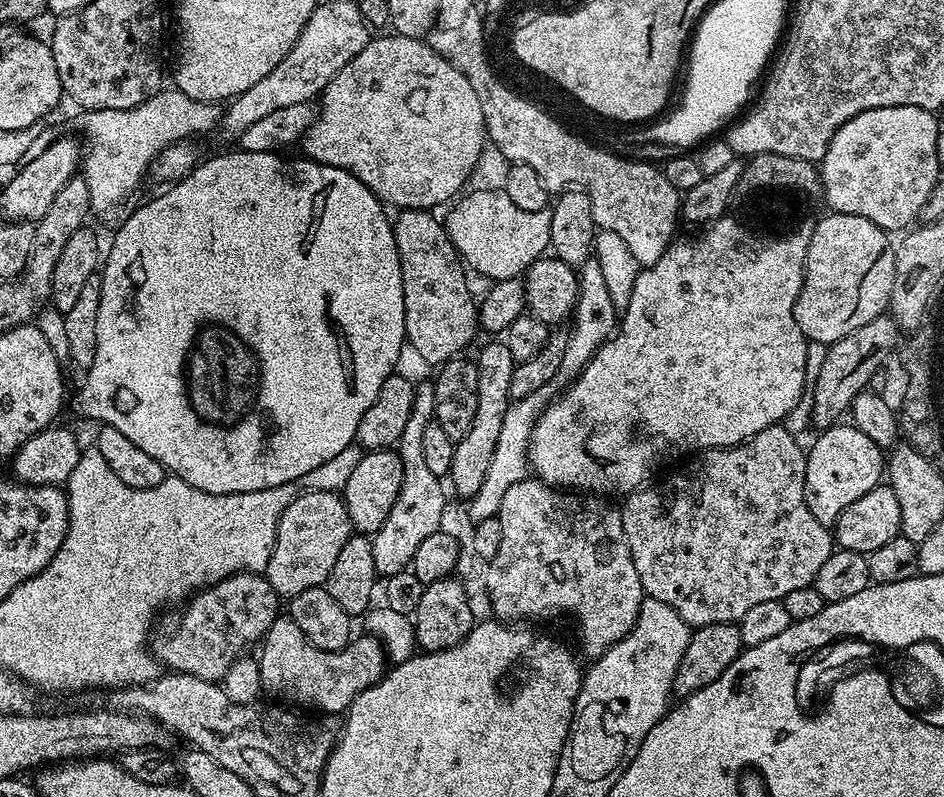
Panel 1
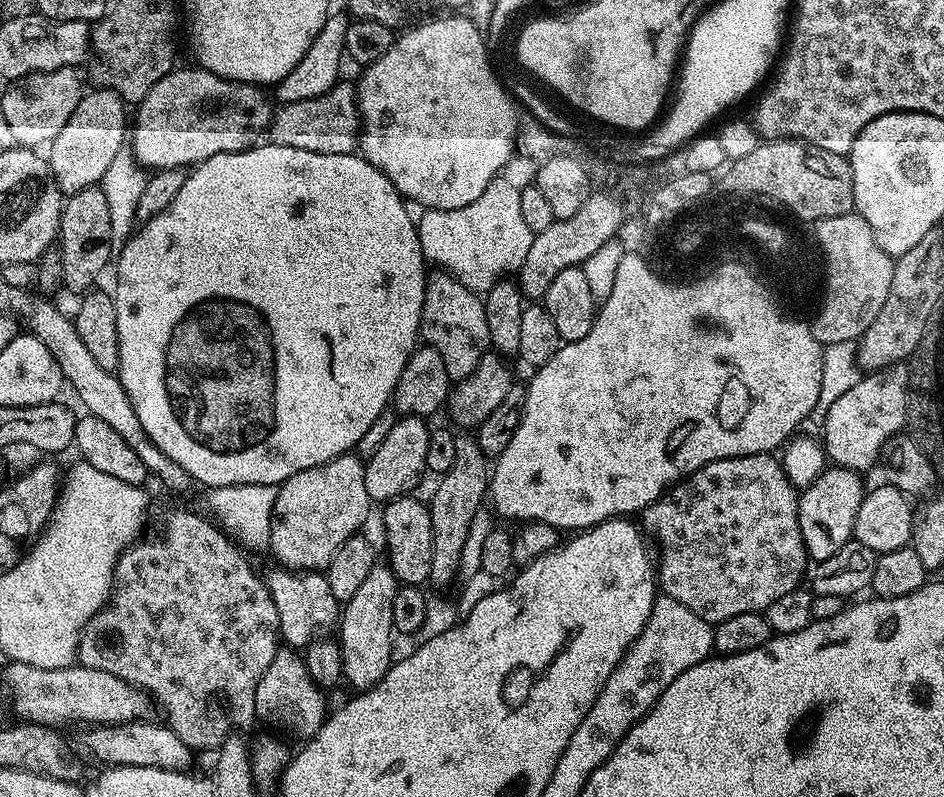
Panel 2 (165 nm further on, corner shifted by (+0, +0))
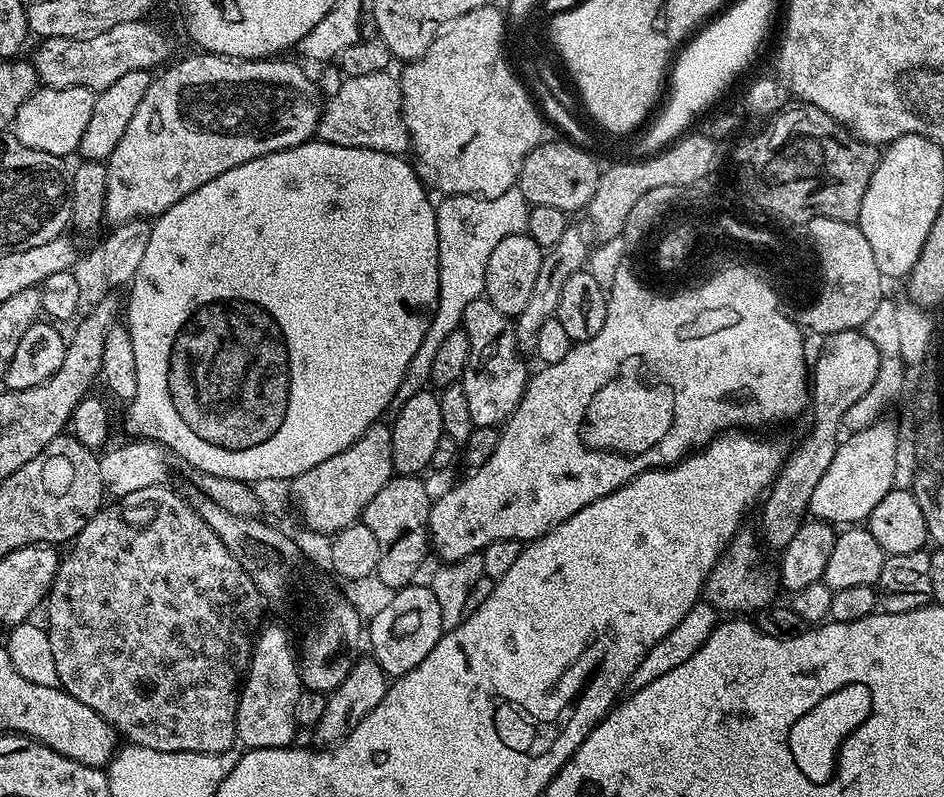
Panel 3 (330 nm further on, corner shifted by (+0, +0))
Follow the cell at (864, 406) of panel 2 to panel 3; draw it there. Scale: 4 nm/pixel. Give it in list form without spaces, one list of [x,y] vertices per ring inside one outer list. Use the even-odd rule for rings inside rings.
[[[884,418],[877,419],[868,428],[858,431],[852,438],[836,447],[834,460],[818,480],[811,494],[809,515],[836,526],[865,521],[868,515],[891,492],[896,480],[896,451],[900,440],[896,428]]]

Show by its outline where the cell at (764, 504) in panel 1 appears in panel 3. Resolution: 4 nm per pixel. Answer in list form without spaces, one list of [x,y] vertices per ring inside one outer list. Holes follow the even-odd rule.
[[[747,530],[737,532],[704,580],[703,599],[720,614],[755,614],[777,599],[778,572],[764,561],[761,545]]]

